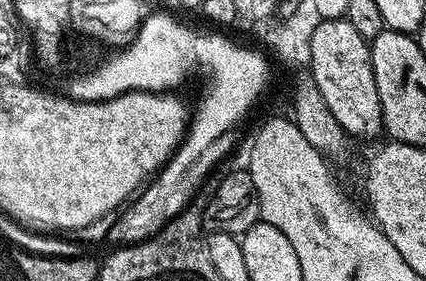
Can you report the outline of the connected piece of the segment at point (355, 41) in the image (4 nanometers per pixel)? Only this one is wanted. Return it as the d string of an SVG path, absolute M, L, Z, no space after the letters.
M346 19L320 20L310 39L308 70L319 87L319 95L323 95L323 103L327 103L331 115L350 138L373 137L383 129L370 48L370 42Z

